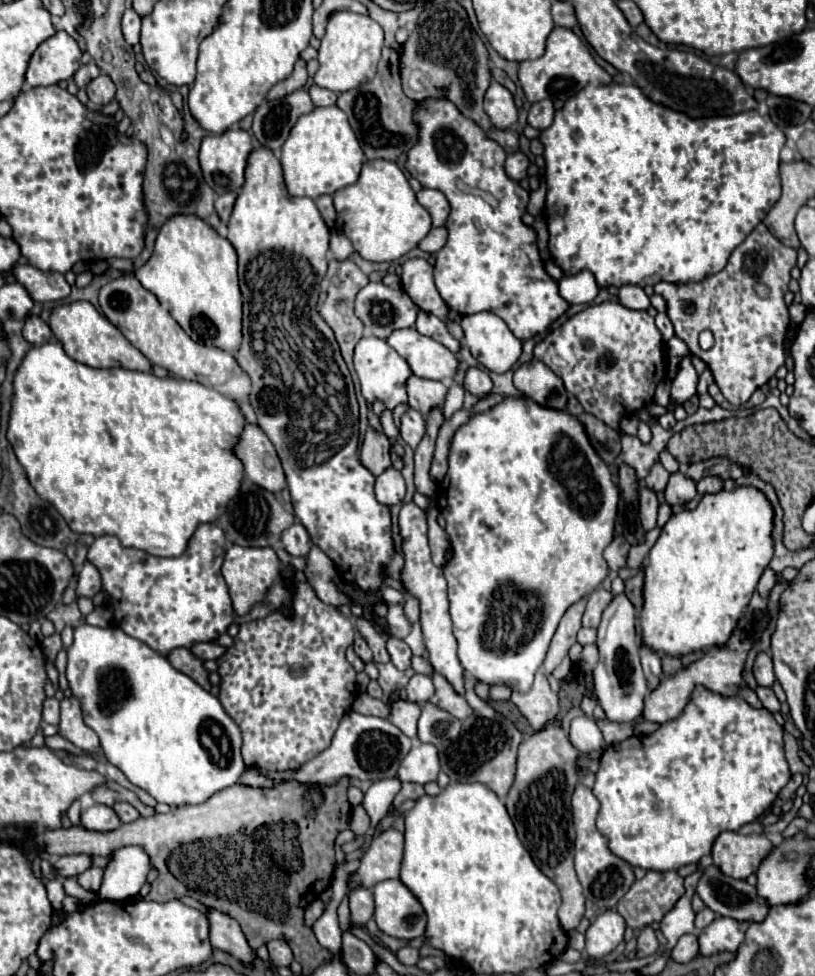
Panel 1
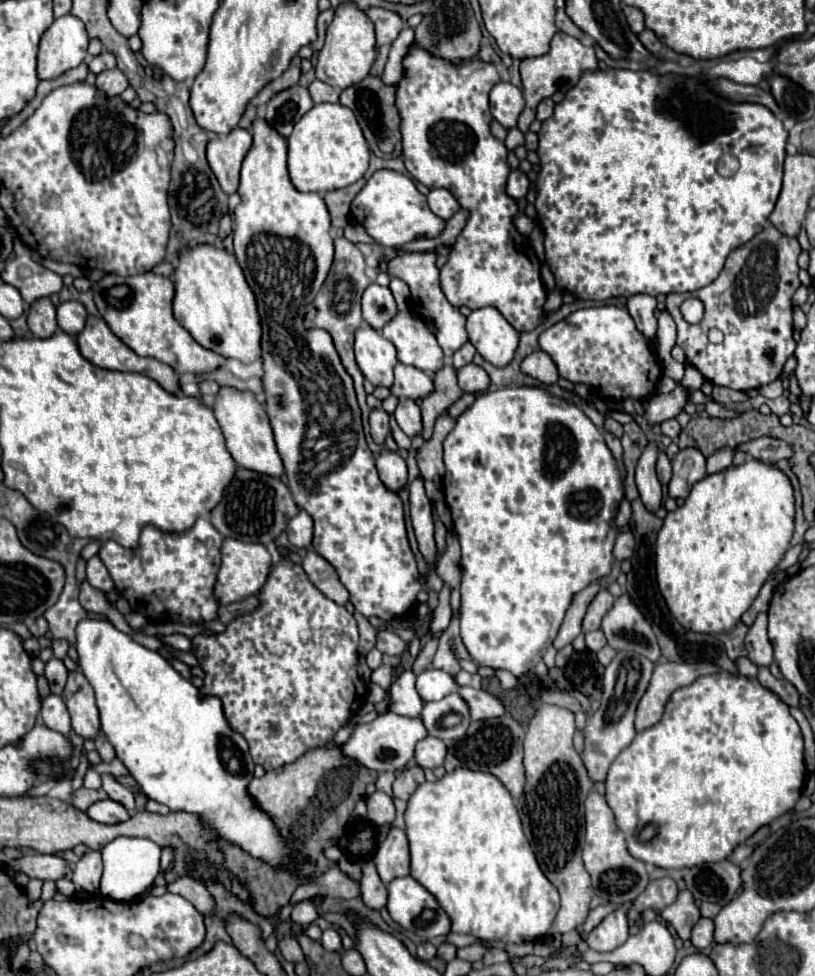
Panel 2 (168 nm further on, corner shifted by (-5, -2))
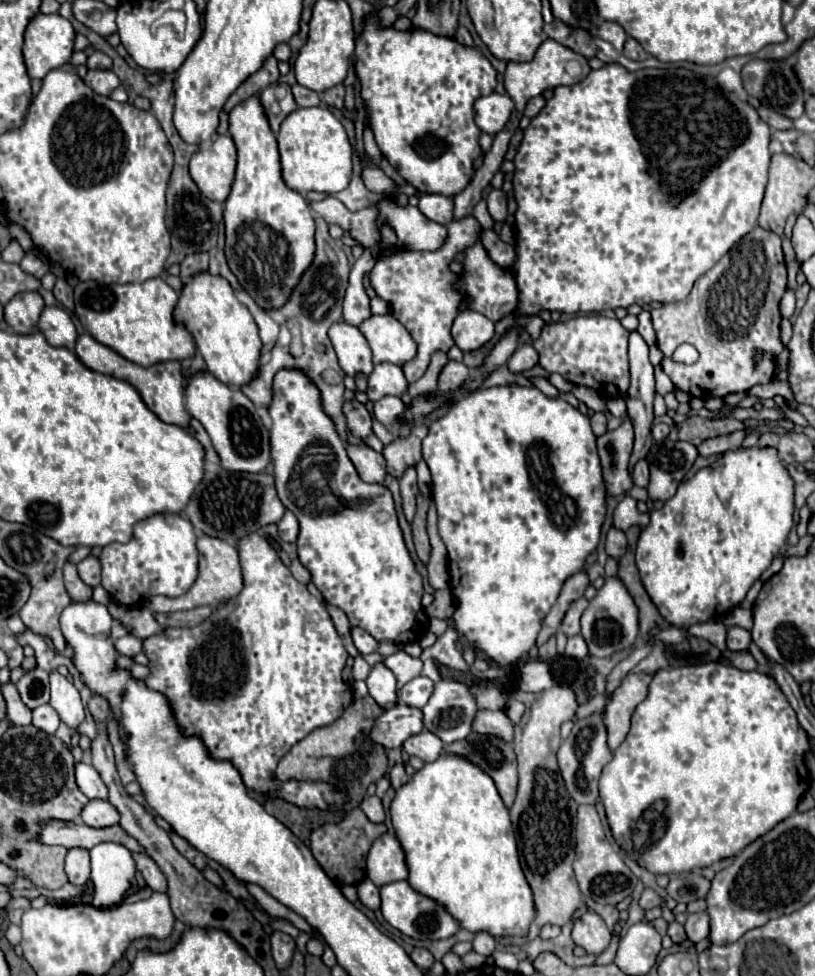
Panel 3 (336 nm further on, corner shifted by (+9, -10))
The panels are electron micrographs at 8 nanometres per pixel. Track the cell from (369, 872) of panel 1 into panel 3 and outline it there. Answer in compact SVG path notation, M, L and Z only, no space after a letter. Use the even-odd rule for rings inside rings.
M384 834L374 840L370 854L366 858L366 864L368 864L366 876L376 886L384 886L384 884L408 878L404 852L400 848L398 838L392 834Z

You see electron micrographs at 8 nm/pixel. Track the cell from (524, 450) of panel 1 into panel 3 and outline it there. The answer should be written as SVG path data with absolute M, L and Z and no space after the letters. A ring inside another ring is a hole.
M482 388L454 402L442 418L430 424L422 454L432 472L438 530L450 558L450 588L458 600L454 610L458 650L464 650L462 640L466 640L472 650L480 648L498 666L512 666L536 644L542 620L564 580L584 570L586 558L600 542L606 492L590 420L562 398L546 398L538 388Z

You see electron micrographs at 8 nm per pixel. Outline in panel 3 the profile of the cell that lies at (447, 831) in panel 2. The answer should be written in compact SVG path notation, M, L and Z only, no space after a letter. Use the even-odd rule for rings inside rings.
M442 752L432 764L424 764L394 796L390 806L394 832L408 864L408 884L432 900L440 900L452 918L468 932L488 932L492 936L526 936L536 906L532 904L532 890L524 878L518 862L516 838L510 826L510 816L494 786L494 780L472 762Z

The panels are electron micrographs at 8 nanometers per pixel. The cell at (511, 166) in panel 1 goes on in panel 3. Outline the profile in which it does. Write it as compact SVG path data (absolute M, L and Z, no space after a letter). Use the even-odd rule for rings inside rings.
M492 188L486 202L488 202L488 212L492 214L492 218L496 222L502 222L506 218L506 194L504 194L504 190Z

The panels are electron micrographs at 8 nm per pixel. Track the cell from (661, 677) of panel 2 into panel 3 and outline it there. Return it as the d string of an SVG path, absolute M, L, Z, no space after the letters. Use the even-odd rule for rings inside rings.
M650 672L628 674L620 688L612 694L612 700L606 704L604 724L608 728L608 746L616 750L630 732L630 720L636 706L648 696L648 684L652 682Z

